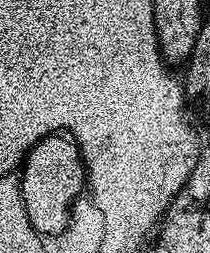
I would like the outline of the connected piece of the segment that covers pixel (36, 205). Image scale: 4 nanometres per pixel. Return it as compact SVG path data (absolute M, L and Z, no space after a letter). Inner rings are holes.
M44 140L28 151L21 169L21 197L25 202L26 216L30 225L42 237L59 234L59 227L63 226L65 211L69 199L85 188L85 180L80 175L80 164L76 157L76 150L72 143L64 140ZM52 155L52 161L46 160Z

